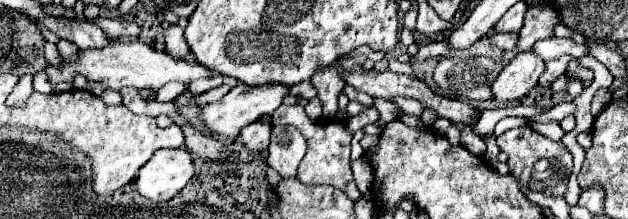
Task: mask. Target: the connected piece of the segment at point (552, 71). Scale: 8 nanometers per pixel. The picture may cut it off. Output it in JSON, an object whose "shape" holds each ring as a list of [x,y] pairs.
{"shape":[[[563,55],[563,57],[555,59],[555,61],[547,61],[545,63],[545,73],[539,77],[539,85],[541,87],[551,87],[557,77],[565,75],[565,69],[567,69],[569,61],[571,61],[571,57],[567,57],[567,55]]]}

